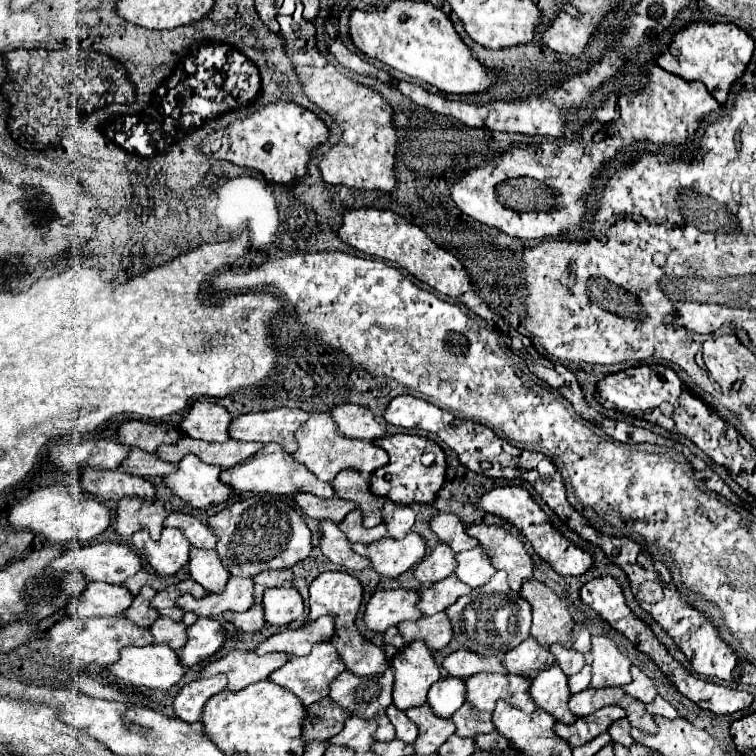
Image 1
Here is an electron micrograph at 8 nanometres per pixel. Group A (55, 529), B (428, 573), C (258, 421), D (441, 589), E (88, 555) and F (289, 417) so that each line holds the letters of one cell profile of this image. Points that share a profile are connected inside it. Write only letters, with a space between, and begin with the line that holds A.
A
B
C F
D
E

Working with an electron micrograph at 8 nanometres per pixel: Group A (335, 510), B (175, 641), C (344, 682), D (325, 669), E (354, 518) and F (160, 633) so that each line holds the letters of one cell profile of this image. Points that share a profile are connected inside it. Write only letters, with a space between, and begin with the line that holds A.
A
B F
C
D
E

